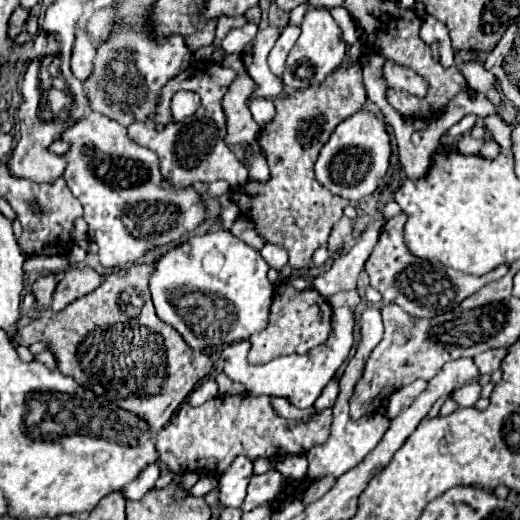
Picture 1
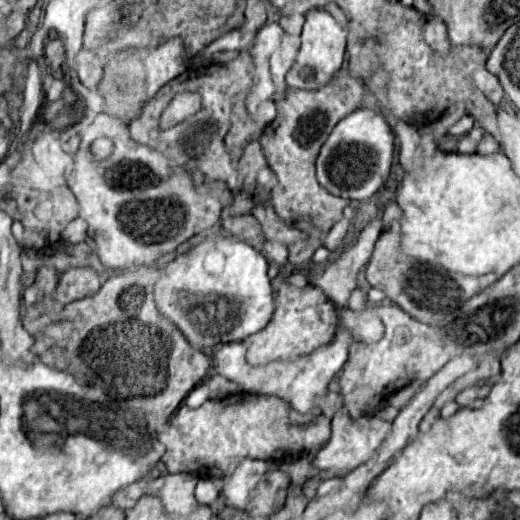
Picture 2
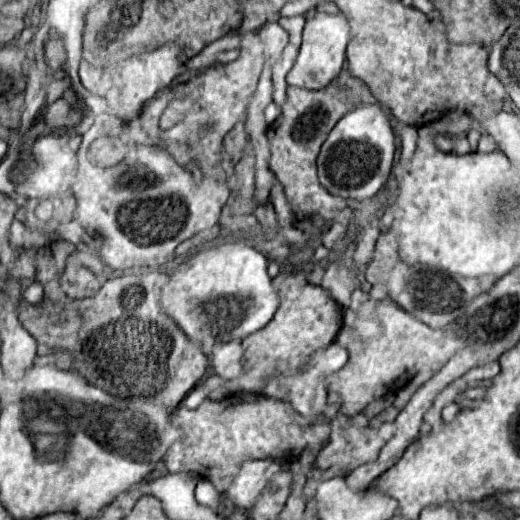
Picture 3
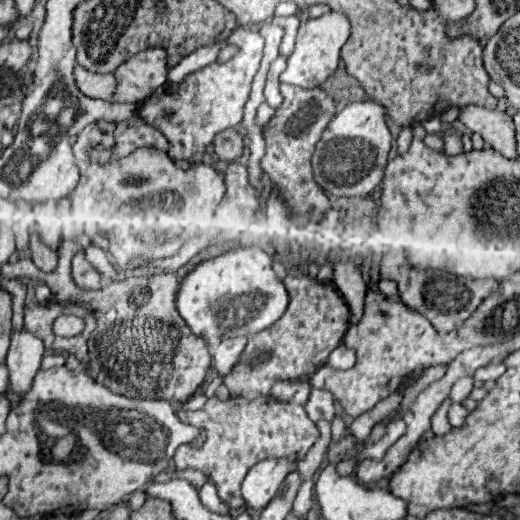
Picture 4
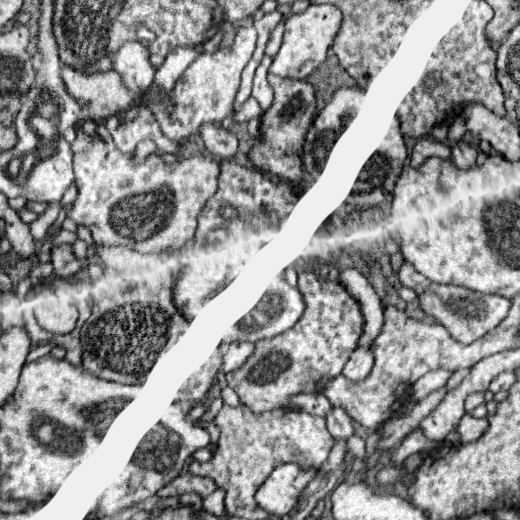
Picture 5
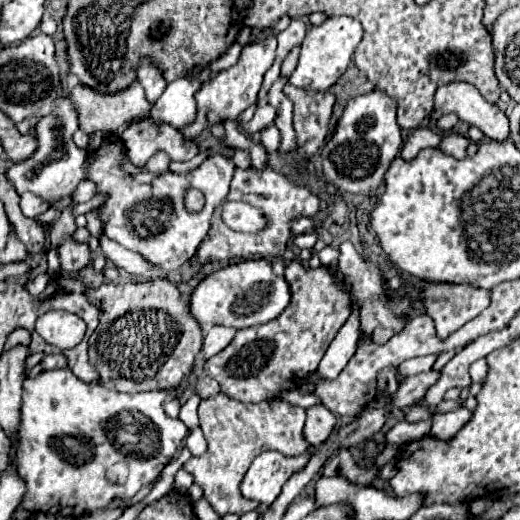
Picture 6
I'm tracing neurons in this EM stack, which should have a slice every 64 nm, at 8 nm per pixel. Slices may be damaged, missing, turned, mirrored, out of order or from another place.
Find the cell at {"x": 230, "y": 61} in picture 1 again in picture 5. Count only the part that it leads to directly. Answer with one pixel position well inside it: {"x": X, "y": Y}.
{"x": 223, "y": 144}

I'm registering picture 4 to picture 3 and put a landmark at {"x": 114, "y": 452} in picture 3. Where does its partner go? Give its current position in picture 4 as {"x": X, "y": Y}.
{"x": 120, "y": 453}

